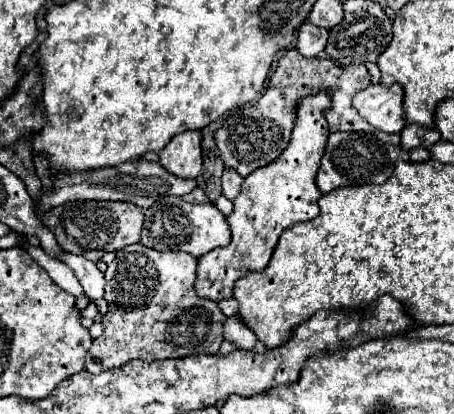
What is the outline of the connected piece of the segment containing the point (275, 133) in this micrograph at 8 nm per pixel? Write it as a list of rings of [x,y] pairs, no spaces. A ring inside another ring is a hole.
[[[296,48],[288,50],[282,54],[278,60],[266,92],[250,106],[236,110],[230,114],[224,124],[216,130],[216,146],[220,150],[220,156],[224,160],[226,168],[236,170],[242,178],[248,176],[250,172],[272,164],[286,148],[290,142],[292,128],[296,124],[296,110],[298,110],[298,100],[312,96],[320,90],[330,92],[332,96],[332,106],[326,114],[328,120],[328,130],[338,132],[338,130],[374,130],[366,120],[360,118],[360,114],[352,106],[352,96],[360,90],[364,90],[370,84],[370,74],[366,66],[338,66],[330,58],[304,58]]]

